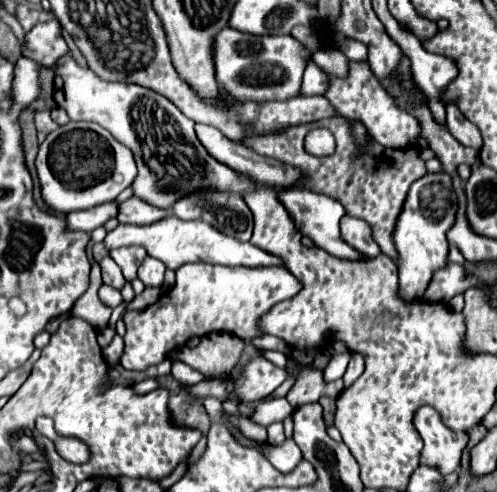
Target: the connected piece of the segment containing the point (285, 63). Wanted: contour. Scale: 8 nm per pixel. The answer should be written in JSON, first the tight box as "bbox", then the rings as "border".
{"bbox":[213,28,303,102],"border":[[[223,28],[213,38],[215,80],[235,102],[289,100],[299,94],[303,80],[303,44],[293,36],[251,36]]]}

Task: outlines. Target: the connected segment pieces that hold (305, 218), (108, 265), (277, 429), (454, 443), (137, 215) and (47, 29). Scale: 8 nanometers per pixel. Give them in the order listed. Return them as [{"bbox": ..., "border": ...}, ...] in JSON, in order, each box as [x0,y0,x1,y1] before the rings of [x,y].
[{"bbox":[275,188,365,260],"border":[[[277,188],[275,190],[281,204],[287,208],[289,216],[293,218],[297,230],[303,234],[303,236],[309,236],[315,246],[327,250],[329,254],[333,256],[339,256],[339,258],[351,258],[351,260],[365,260],[357,250],[353,250],[349,244],[345,244],[341,240],[340,232],[340,219],[345,214],[345,208],[341,206],[341,202],[329,198],[329,196],[323,196],[323,194],[315,194],[315,192],[309,192],[309,190],[301,190],[301,188]]]},{"bbox":[99,256,125,290],"border":[[[109,256],[103,258],[99,266],[101,266],[101,272],[103,272],[103,282],[105,284],[109,284],[109,286],[113,286],[117,290],[121,290],[125,286],[125,278],[121,274],[121,268]]]},{"bbox":[267,422,285,446],"border":[[[281,422],[271,424],[271,428],[267,428],[267,432],[269,432],[269,444],[273,444],[273,446],[283,444],[285,436],[283,436],[283,424]]]},{"bbox":[413,405,467,476],"border":[[[429,405],[416,411],[413,424],[425,442],[421,464],[431,464],[431,468],[439,468],[441,476],[453,474],[459,468],[463,450],[467,448],[467,434],[451,432],[447,426],[443,426],[439,412],[435,412]]]},{"bbox":[117,196,169,224],"border":[[[131,196],[129,200],[119,204],[117,220],[127,224],[153,224],[155,220],[161,220],[165,216],[169,216],[169,210],[155,208],[151,204],[145,204],[141,198]]]},{"bbox":[21,20,69,68],"border":[[[49,20],[33,26],[25,34],[25,44],[21,52],[23,56],[51,68],[61,56],[69,54],[69,48],[61,36],[61,24],[57,20]]]}]

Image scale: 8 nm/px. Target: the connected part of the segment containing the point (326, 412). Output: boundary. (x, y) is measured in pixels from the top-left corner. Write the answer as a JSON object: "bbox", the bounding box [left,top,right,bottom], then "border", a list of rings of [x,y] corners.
{"bbox":[319,398,337,426],"border":[[[321,398],[319,404],[323,406],[323,418],[325,418],[325,424],[327,424],[327,426],[333,426],[333,412],[337,410],[335,398]]]}

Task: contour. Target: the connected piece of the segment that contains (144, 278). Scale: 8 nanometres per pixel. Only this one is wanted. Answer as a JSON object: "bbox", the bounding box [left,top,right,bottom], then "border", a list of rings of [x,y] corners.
{"bbox":[139,256,165,288],"border":[[[147,256],[143,260],[143,264],[139,266],[139,280],[147,288],[161,288],[163,276],[165,276],[165,264],[161,260],[157,260],[157,258]]]}

